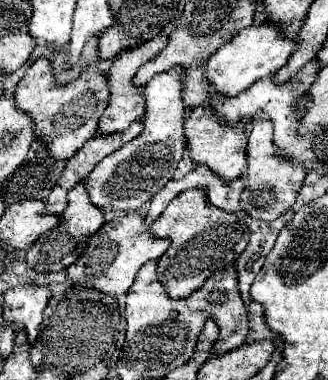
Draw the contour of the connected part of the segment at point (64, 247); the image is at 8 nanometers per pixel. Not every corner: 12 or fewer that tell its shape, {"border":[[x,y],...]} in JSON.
{"border":[[84,189],[26,251],[36,273],[62,271],[104,223]]}

